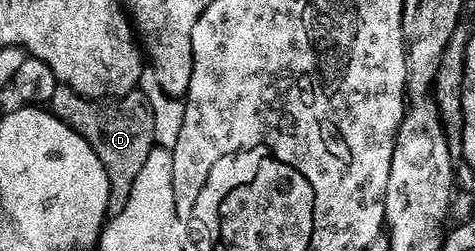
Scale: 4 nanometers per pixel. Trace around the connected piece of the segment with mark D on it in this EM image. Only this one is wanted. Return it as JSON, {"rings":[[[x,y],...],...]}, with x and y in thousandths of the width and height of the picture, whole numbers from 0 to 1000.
{"rings":[[[126,347],[118,378],[109,378],[101,434],[202,602],[211,649],[219,649],[219,681],[227,681],[227,853],[234,869],[261,857],[261,825],[269,825],[269,793],[278,793],[278,745],[286,745],[286,713],[303,649],[312,649],[312,618],[328,590],[322,446],[299,371],[284,363],[246,410],[225,410],[187,402],[149,355]]]}

